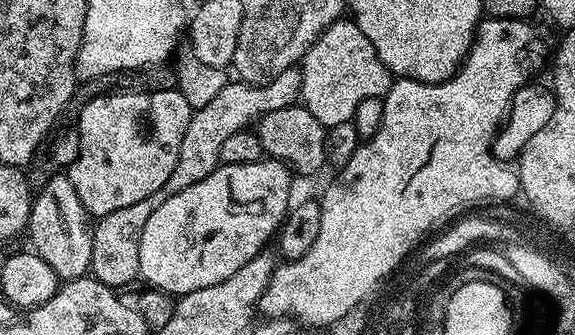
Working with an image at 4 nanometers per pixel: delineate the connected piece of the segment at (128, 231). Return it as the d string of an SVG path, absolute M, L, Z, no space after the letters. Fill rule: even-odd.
M294 66L283 70L279 78L266 84L247 84L237 78L227 82L207 106L194 111L191 122L187 122L187 130L183 133L183 143L179 145L179 162L175 162L175 170L171 170L167 182L151 198L143 202L135 202L132 206L123 206L123 210L111 210L111 214L100 217L92 225L93 241L91 242L91 275L93 279L106 284L108 288L122 290L134 279L140 277L139 270L139 238L143 234L143 226L147 226L147 218L163 206L171 194L179 194L179 190L187 190L187 186L195 186L195 182L207 178L221 163L219 150L223 142L231 138L231 134L244 132L256 125L262 116L271 110L283 110L287 106L298 103L301 98L301 70Z

